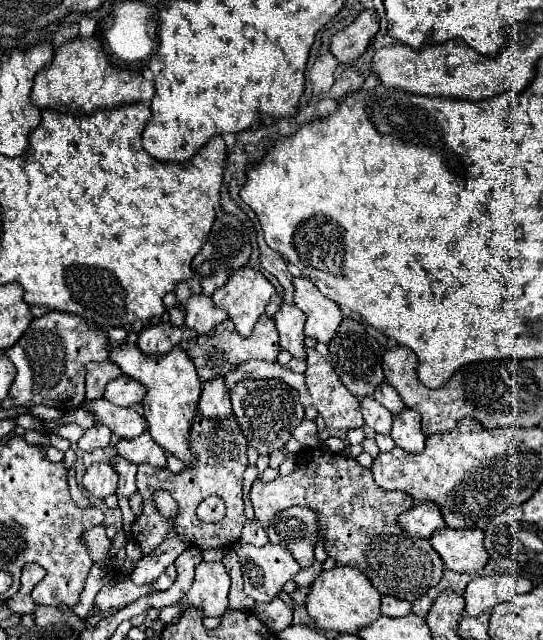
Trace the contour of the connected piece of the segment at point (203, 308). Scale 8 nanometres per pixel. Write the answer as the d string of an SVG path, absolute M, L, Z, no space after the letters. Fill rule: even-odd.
M193 295L193 299L183 303L185 307L185 325L189 329L195 329L199 335L207 335L211 329L217 327L217 323L223 323L229 319L229 315L219 309L211 297L207 295Z

